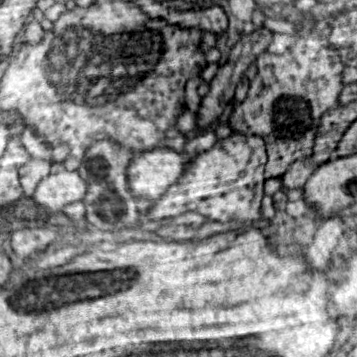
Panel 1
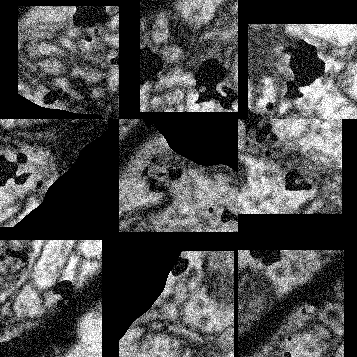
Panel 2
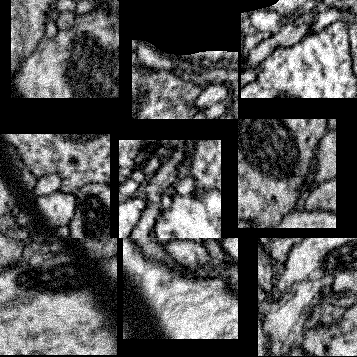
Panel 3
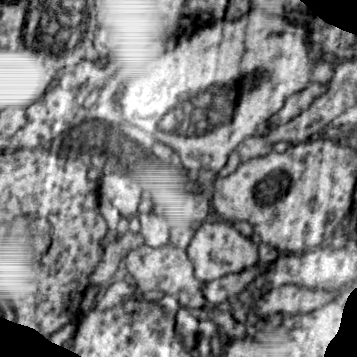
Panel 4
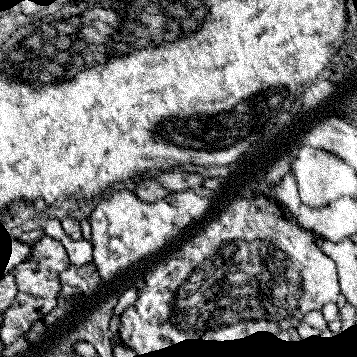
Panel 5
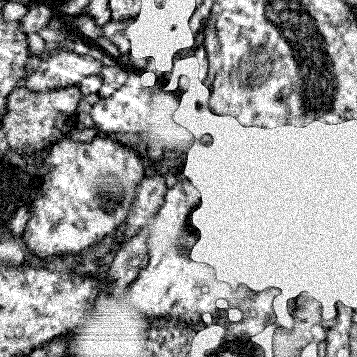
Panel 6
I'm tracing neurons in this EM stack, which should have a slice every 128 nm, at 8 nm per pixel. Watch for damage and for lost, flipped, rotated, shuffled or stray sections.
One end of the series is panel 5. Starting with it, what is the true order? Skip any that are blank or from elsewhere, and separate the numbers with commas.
5, 1, 3, 2, 6, 4

